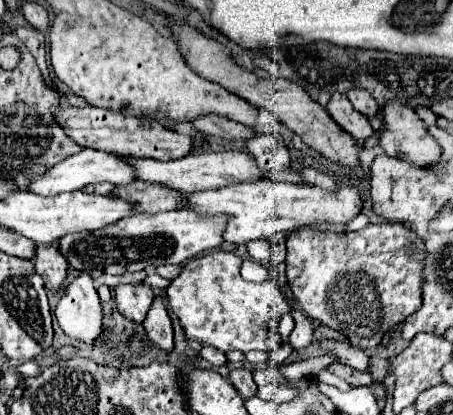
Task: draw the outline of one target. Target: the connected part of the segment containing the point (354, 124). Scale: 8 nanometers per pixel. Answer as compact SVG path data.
M334 94L330 104L326 106L330 116L348 132L352 134L354 138L360 138L360 140L368 140L372 134L374 134L374 128L370 126L368 118L358 114L352 104L348 102L348 98L344 94Z

